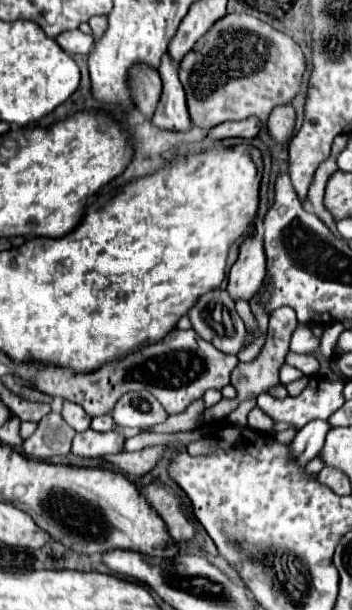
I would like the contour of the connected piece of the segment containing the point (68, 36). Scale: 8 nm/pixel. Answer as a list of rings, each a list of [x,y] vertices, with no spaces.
[[[80,29],[76,31],[66,31],[62,35],[56,37],[56,43],[68,53],[68,55],[76,55],[76,53],[90,53],[94,39],[92,35],[84,35]]]

